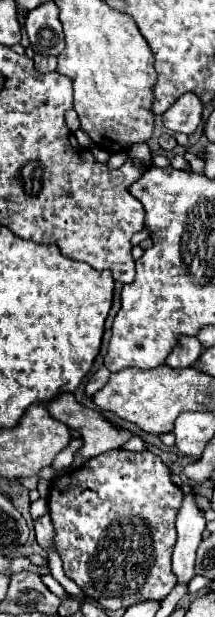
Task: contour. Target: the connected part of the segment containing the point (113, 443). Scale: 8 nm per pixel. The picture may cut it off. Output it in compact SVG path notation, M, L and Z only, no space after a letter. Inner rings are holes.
M71 392L57 394L57 398L53 398L53 400L47 404L47 410L49 410L49 414L51 414L55 420L59 420L59 422L63 422L65 426L69 426L69 430L77 430L77 432L81 434L81 438L83 438L83 446L75 452L75 458L73 458L73 462L71 462L71 470L77 470L79 466L83 466L83 464L85 464L89 458L93 458L93 456L99 456L99 454L107 452L107 450L113 450L113 448L119 448L121 444L125 444L125 442L131 438L131 434L129 434L127 430L119 430L119 428L111 426L99 412L81 406L81 404L73 398Z

